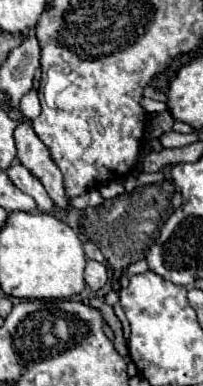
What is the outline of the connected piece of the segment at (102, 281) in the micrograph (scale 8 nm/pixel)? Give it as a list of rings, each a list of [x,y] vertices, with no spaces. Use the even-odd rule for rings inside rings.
[[[88,260],[86,270],[84,270],[84,280],[94,292],[104,290],[108,286],[108,268],[106,268],[106,264],[96,262],[96,260]]]

